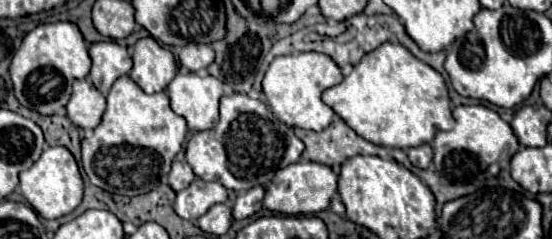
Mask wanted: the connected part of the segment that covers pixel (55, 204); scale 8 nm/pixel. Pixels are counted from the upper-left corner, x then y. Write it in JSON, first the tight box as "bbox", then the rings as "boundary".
{"bbox":[20,146,82,220],"boundary":[[[64,146],[46,148],[32,168],[20,174],[20,190],[28,204],[46,220],[70,214],[82,202],[82,176],[70,150]]]}

